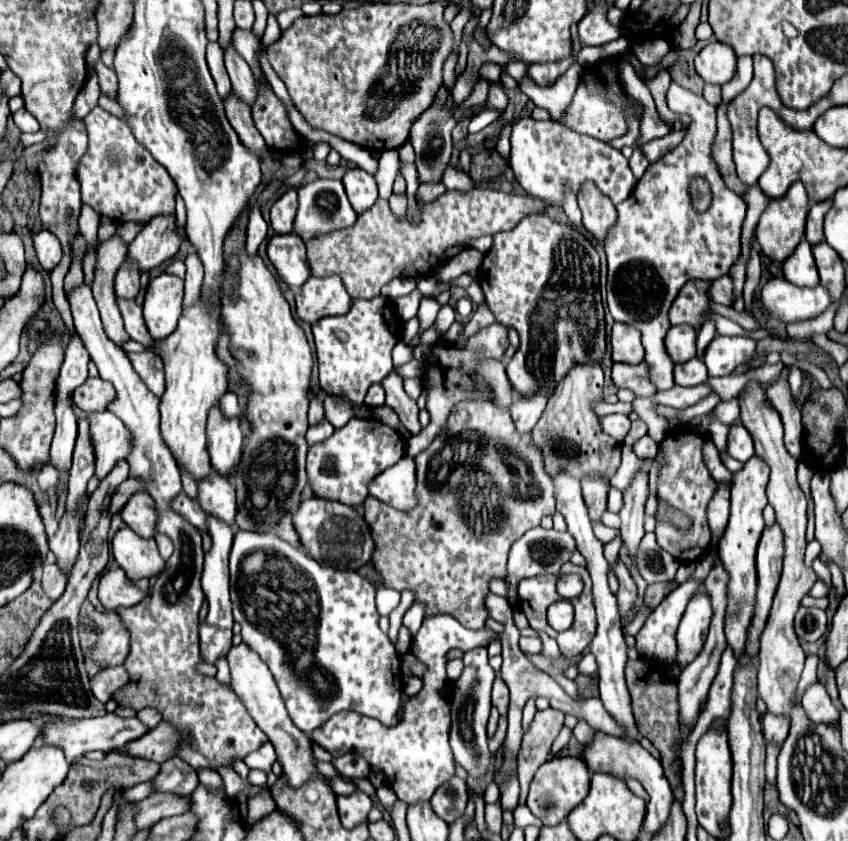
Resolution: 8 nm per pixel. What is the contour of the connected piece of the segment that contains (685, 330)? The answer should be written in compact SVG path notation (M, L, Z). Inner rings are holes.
M677 325L671 327L667 337L665 337L665 347L673 363L685 363L697 355L695 349L697 341L697 331L691 325Z

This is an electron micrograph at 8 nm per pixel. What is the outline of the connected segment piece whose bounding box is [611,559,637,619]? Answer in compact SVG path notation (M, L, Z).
M621 559L615 561L615 565L611 567L611 571L615 573L615 577L619 579L619 593L617 593L617 601L619 601L619 611L621 611L621 619L627 617L635 597L637 597L637 587L635 587L635 581L629 573L627 567L621 567Z

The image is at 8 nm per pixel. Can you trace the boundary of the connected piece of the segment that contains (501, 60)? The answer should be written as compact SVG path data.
M495 45L487 51L487 57L489 57L489 61L499 63L499 65L509 65L509 61L511 61L509 53L507 53L507 51L501 51L501 49L499 49L499 47L495 47Z

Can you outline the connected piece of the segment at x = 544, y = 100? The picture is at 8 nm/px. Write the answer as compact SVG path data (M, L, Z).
M573 63L559 79L555 85L551 87L539 87L529 73L523 75L523 79L519 81L519 89L537 105L543 107L551 113L551 119L559 121L561 115L565 113L565 107L571 103L571 97L577 89L579 77L583 75L583 67L579 63Z

